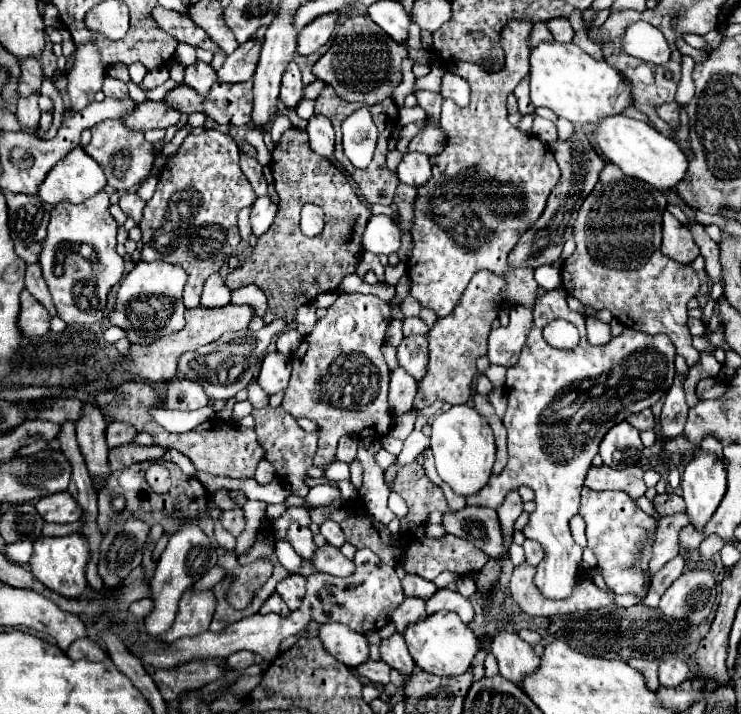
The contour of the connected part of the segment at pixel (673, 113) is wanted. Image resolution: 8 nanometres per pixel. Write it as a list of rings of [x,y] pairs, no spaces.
[[[675,101],[664,103],[663,107],[657,107],[657,113],[659,113],[659,117],[661,117],[663,121],[667,121],[673,131],[679,127],[678,104]]]

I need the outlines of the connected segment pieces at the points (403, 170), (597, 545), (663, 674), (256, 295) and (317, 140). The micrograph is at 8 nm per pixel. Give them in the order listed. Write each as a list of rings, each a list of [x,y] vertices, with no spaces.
[[[405,153],[403,161],[397,167],[397,175],[399,175],[401,183],[421,187],[421,185],[425,185],[425,181],[429,181],[431,163],[421,153]]]
[[[582,489],[579,515],[587,523],[589,549],[597,557],[597,569],[613,593],[631,593],[645,597],[649,591],[649,557],[653,549],[653,533],[657,519],[637,507],[623,491],[593,491]]]
[[[667,659],[659,665],[659,685],[663,687],[677,687],[689,677],[689,667],[683,661]]]
[[[249,285],[249,287],[241,287],[237,291],[231,293],[231,303],[235,305],[249,305],[255,315],[263,317],[265,311],[267,311],[267,299],[265,299],[265,293],[255,287],[255,285]]]
[[[313,115],[307,123],[307,133],[309,133],[311,149],[321,157],[331,159],[335,151],[335,131],[331,121],[321,115]]]

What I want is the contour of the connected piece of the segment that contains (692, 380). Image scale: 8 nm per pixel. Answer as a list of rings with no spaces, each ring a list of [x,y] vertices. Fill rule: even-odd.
[[[707,352],[701,353],[699,363],[695,367],[690,368],[688,379],[686,379],[684,383],[686,402],[689,408],[694,407],[699,401],[696,394],[696,386],[698,382],[706,377],[717,379],[721,368],[722,365],[713,355]]]

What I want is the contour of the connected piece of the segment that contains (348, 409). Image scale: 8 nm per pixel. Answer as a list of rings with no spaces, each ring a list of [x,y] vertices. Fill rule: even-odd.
[[[349,293],[339,295],[337,301],[327,309],[327,315],[317,321],[311,335],[307,335],[295,357],[293,375],[287,387],[287,395],[281,403],[293,417],[309,417],[319,427],[319,447],[315,453],[315,467],[327,469],[337,451],[337,443],[343,435],[357,435],[361,439],[383,439],[389,435],[393,425],[393,413],[389,413],[389,367],[381,355],[381,345],[385,343],[385,329],[391,321],[391,309],[385,301],[375,295]]]

